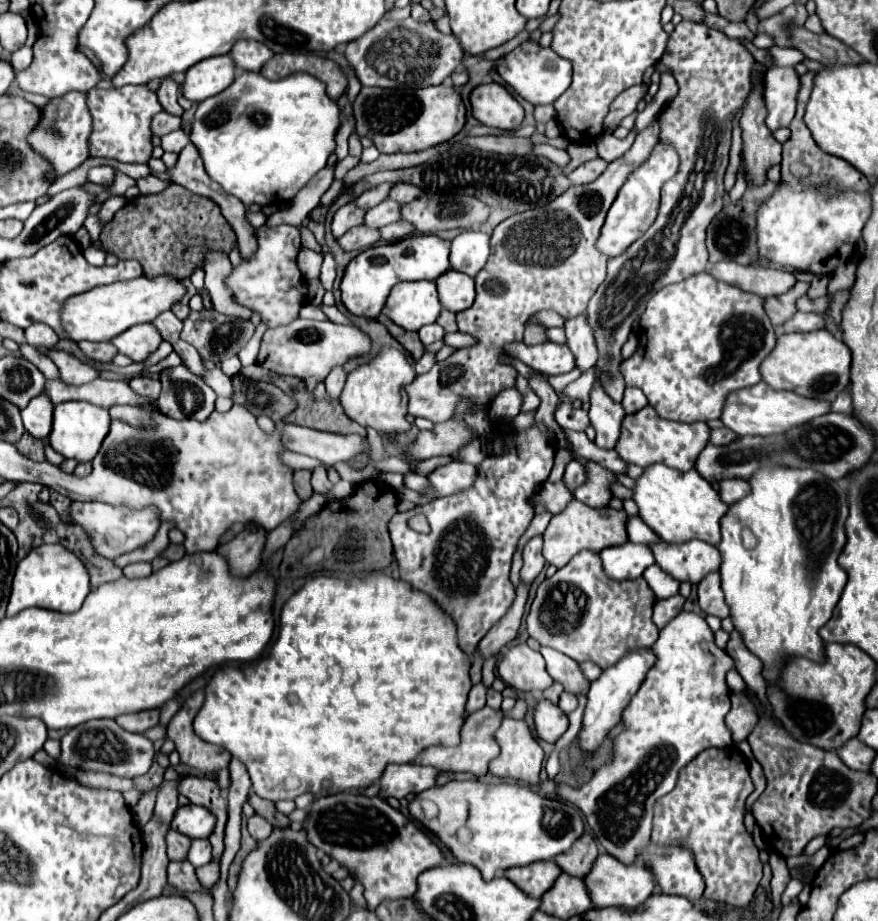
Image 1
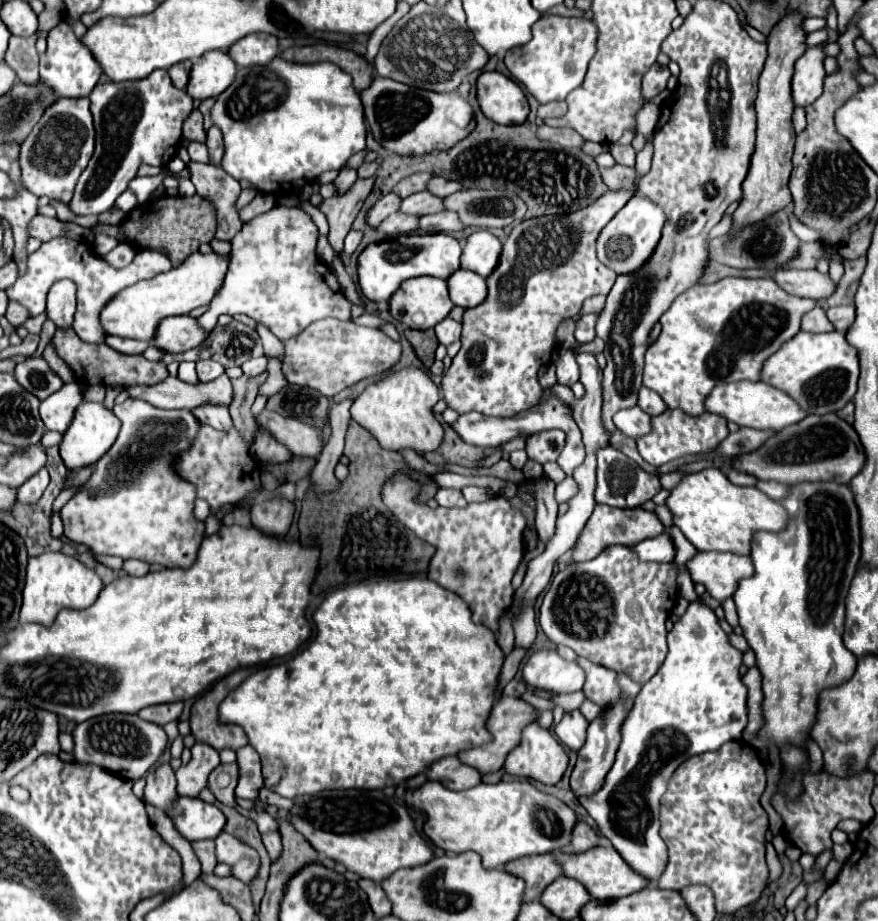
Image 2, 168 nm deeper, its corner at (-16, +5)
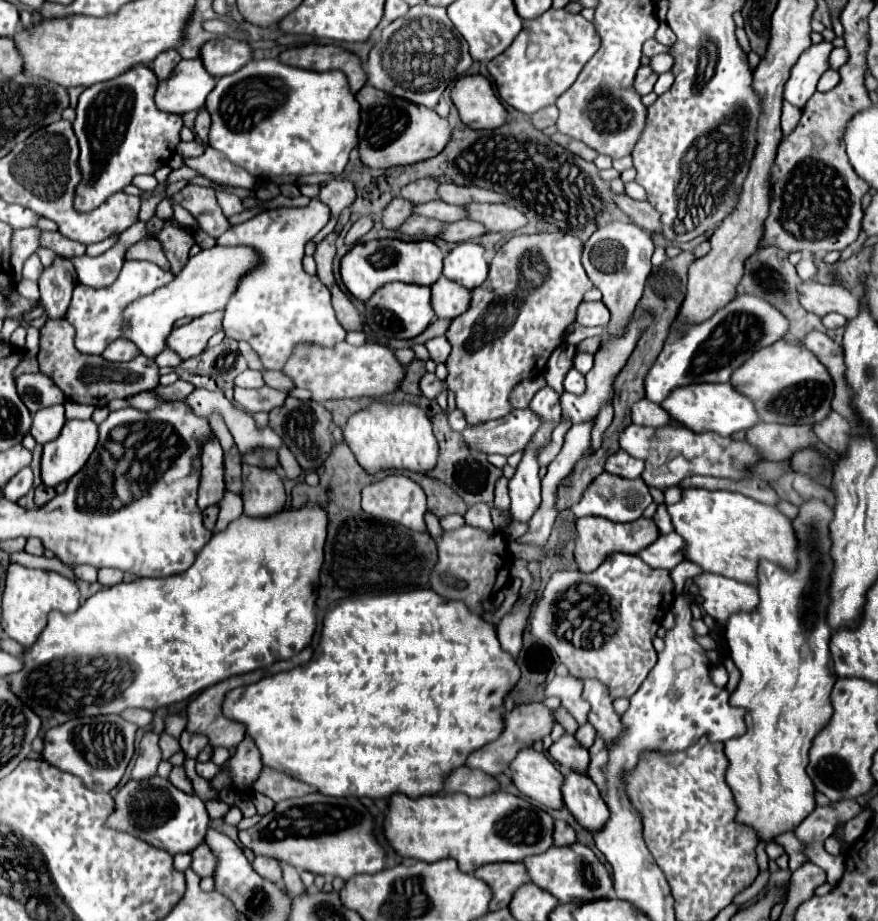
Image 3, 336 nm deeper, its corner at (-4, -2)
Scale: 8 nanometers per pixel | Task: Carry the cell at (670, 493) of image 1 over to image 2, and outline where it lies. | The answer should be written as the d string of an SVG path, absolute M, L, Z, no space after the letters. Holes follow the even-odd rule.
M708 468L696 474L688 474L670 492L666 506L674 514L674 524L700 552L732 552L750 554L752 536L758 530L780 532L788 524L788 512L784 506L754 486L736 486L720 470Z

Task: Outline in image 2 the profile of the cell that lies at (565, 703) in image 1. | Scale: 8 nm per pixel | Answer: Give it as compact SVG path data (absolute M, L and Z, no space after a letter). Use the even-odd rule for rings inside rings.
M586 700L586 702L582 704L582 708L580 708L580 712L584 714L584 718L586 718L588 722L592 722L592 720L596 720L596 716L600 716L600 714L602 714L602 708L600 708L598 704L594 704L594 702L590 702L590 700Z

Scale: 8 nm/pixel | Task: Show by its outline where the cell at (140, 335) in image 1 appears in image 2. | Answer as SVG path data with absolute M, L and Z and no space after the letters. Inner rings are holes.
M192 316L164 318L156 330L154 344L166 352L186 352L198 348L208 338L208 330L196 324Z

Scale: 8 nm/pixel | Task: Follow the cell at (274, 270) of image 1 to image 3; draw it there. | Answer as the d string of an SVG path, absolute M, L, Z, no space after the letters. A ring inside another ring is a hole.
M314 197L308 207L264 211L240 225L232 225L216 239L218 245L252 247L260 257L258 263L238 279L224 307L222 325L226 337L248 341L266 369L280 371L296 343L312 341L332 345L346 337L330 303L330 291L317 276L308 275L302 267L306 241L312 239L328 219L330 207Z

